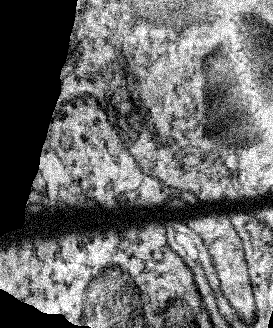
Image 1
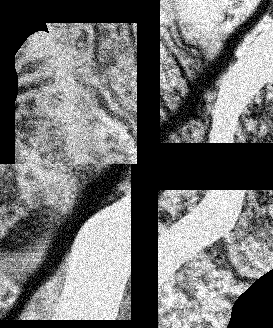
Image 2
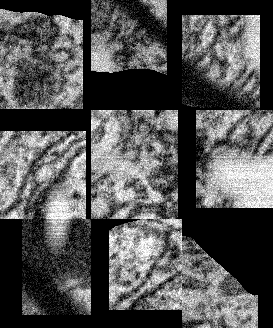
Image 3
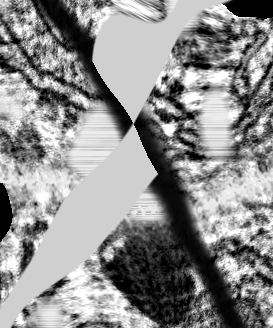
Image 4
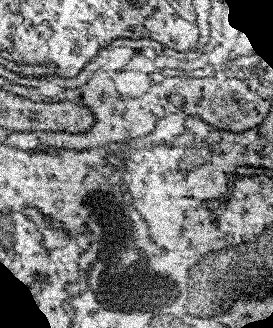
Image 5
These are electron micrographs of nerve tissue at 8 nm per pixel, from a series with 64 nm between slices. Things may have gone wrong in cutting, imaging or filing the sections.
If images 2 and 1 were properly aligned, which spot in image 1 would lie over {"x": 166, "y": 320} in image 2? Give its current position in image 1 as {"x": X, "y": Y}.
{"x": 139, "y": 35}

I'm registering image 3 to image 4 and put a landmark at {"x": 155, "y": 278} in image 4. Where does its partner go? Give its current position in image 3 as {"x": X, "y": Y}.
{"x": 39, "y": 231}

